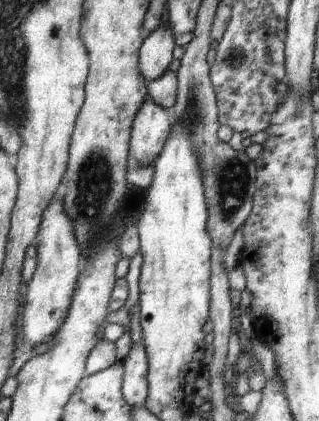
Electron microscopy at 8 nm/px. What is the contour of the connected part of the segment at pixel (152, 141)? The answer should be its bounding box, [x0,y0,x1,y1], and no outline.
[128,97,172,167]

